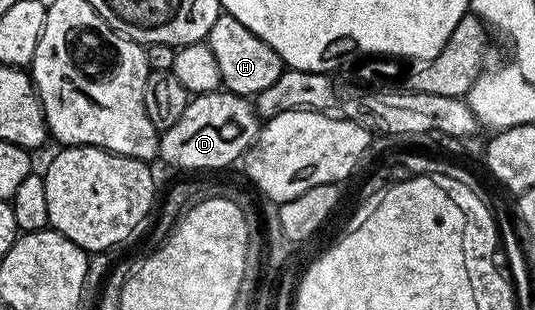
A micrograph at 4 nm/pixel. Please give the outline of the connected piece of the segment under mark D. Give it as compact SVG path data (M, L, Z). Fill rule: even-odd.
M228 92L190 97L183 116L161 135L160 161L177 170L221 170L232 162L240 163L257 138L259 119L248 97Z

